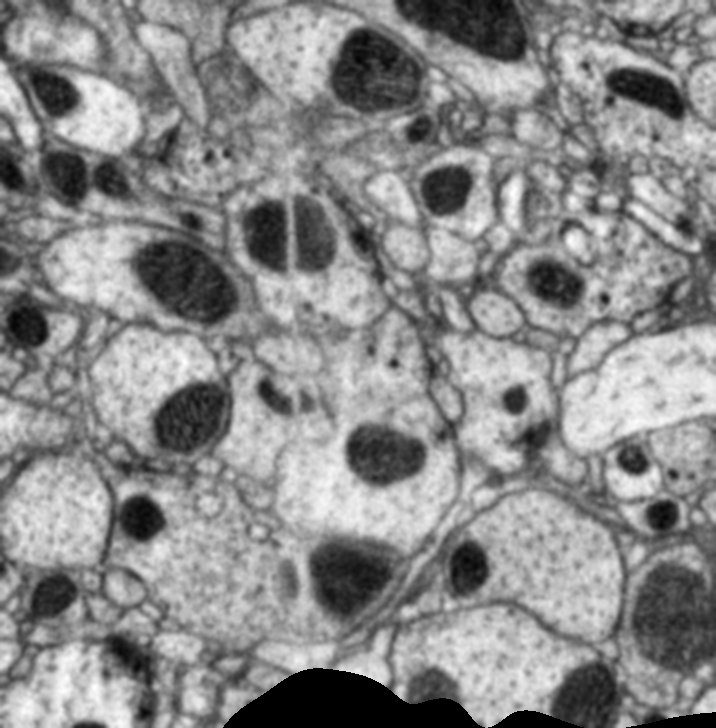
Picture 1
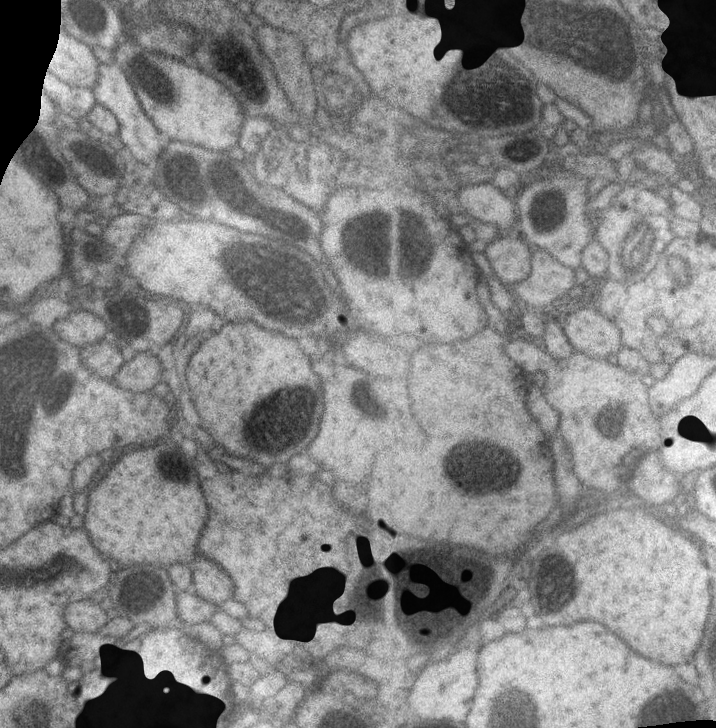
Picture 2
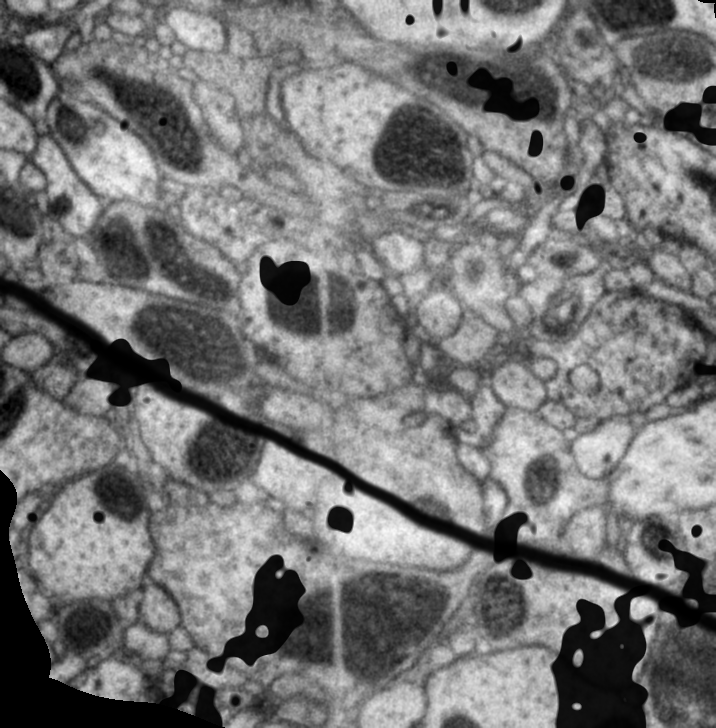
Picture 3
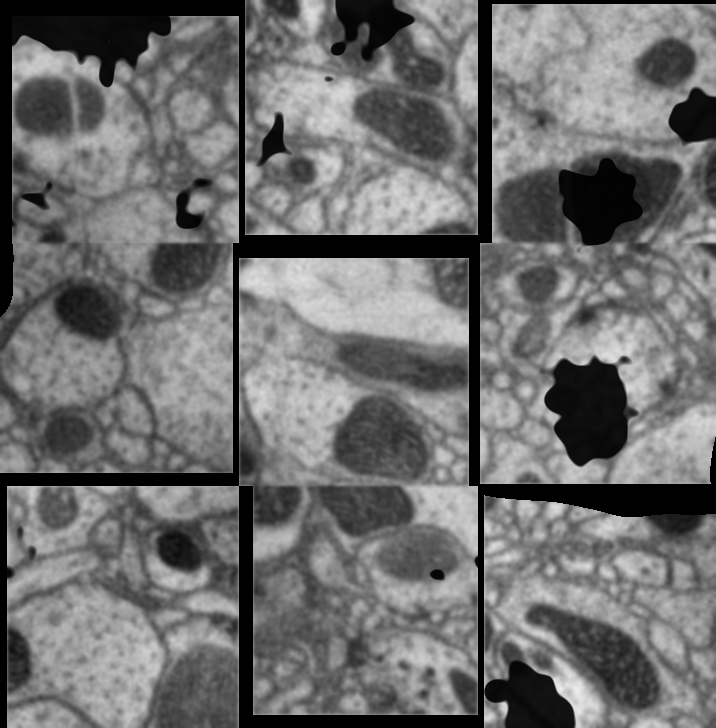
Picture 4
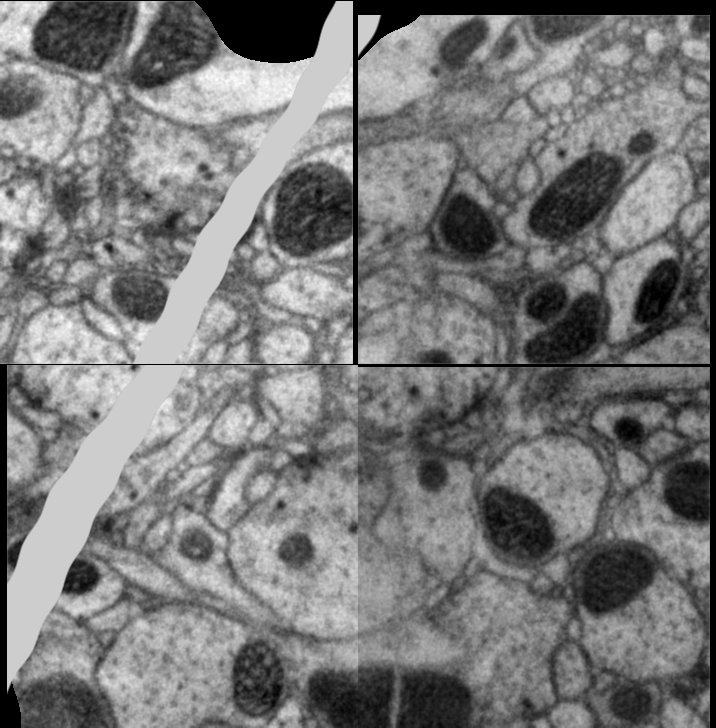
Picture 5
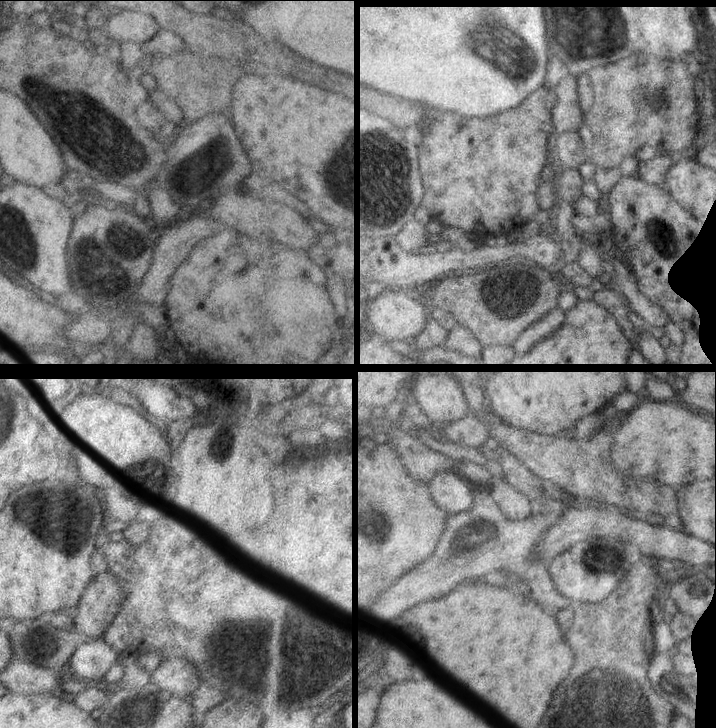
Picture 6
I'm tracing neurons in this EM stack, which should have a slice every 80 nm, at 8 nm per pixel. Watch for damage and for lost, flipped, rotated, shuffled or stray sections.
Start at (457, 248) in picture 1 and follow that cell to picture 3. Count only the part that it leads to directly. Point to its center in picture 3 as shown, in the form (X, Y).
(476, 337)

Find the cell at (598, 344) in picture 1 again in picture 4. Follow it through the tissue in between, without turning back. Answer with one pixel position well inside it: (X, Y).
(584, 471)

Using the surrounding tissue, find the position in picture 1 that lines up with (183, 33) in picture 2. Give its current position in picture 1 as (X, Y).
(68, 34)

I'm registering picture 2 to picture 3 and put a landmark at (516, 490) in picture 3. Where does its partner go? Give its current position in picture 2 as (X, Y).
(586, 432)

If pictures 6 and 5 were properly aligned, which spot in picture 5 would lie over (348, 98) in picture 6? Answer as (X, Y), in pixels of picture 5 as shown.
(338, 139)

